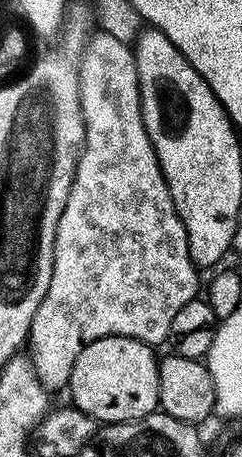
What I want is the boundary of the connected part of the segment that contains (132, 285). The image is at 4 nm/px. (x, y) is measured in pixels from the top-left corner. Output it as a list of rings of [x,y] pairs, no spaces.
[[[98,31],[91,36],[90,40],[86,43],[86,49],[82,52],[82,62],[78,68],[78,74],[80,75],[80,107],[82,108],[82,118],[84,119],[84,139],[86,140],[82,144],[82,153],[78,157],[78,166],[74,172],[74,178],[72,179],[72,191],[68,191],[68,203],[64,207],[64,215],[60,215],[60,227],[56,227],[56,247],[54,248],[54,262],[52,263],[52,283],[48,283],[48,291],[44,295],[44,299],[40,303],[40,307],[36,307],[36,315],[32,319],[32,327],[30,328],[30,336],[28,338],[28,350],[30,349],[30,357],[34,360],[34,370],[32,370],[33,376],[40,379],[42,389],[48,391],[48,389],[62,389],[65,390],[70,383],[70,376],[72,375],[72,367],[76,363],[76,359],[80,355],[80,351],[84,351],[84,347],[88,343],[92,343],[96,339],[101,337],[131,337],[137,341],[145,341],[147,345],[151,347],[158,347],[158,344],[165,342],[170,336],[170,328],[172,327],[172,318],[180,312],[180,307],[184,307],[184,303],[195,300],[200,293],[200,285],[198,289],[198,273],[200,273],[199,266],[195,265],[192,255],[188,251],[188,235],[184,231],[184,223],[179,219],[176,207],[172,203],[172,195],[168,191],[168,183],[164,179],[164,175],[160,171],[160,163],[156,159],[156,151],[152,147],[152,143],[148,139],[148,131],[144,127],[144,119],[142,118],[142,112],[140,111],[140,87],[138,86],[138,80],[136,79],[136,63],[134,62],[133,48],[127,42],[116,39],[112,35]]]

